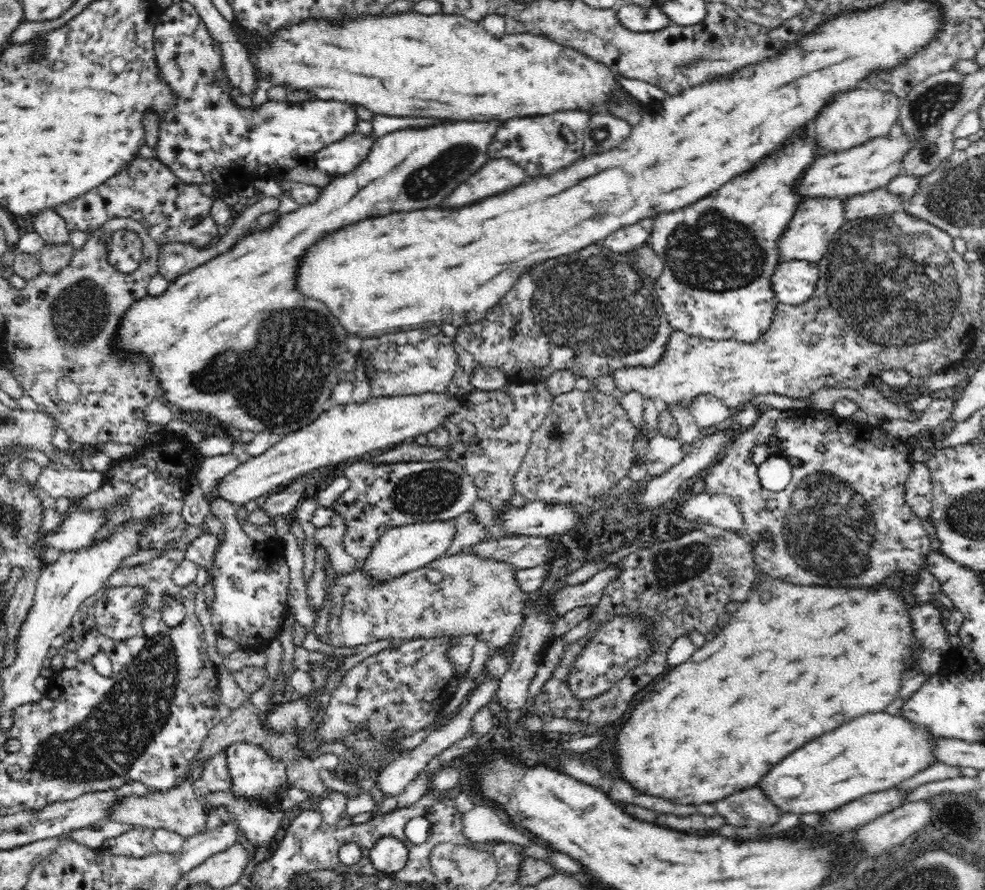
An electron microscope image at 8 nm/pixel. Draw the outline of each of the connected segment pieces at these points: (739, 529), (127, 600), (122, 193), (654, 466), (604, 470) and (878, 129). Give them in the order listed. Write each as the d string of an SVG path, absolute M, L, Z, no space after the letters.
M710 493L691 496L681 508L681 515L698 524L714 524L725 531L732 531L746 540L751 548L752 540L744 528L744 517L737 504L728 495Z
M118 587L99 594L95 602L95 624L112 640L126 640L142 633L140 602L146 591L140 587Z
M136 155L117 175L86 194L54 208L66 221L69 232L86 231L89 234L105 222L115 218L138 221L148 229L149 235L162 247L170 243L184 243L202 249L212 242L218 227L210 215L212 197L200 192L199 185L184 184L175 179L170 170L156 157L144 159Z
M658 435L647 442L644 465L647 474L652 477L668 472L684 460L686 454L682 451L681 443L677 440L668 439L666 436Z
M574 388L568 392L556 394L549 413L538 430L534 432L526 456L514 475L515 491L532 501L598 505L594 503L594 498L598 494L608 492L616 482L620 482L637 462L635 444L640 437L640 428L627 416L617 393L607 394L596 388L586 391Z
M861 84L851 90L840 92L828 104L822 106L822 112L814 118L816 140L826 152L854 148L895 130L899 120L899 110L900 99L894 93Z

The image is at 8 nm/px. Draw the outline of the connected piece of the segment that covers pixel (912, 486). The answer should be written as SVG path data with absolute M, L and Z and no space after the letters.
M920 461L911 462L908 480L906 480L906 504L912 507L914 516L927 520L933 525L933 488L929 468Z

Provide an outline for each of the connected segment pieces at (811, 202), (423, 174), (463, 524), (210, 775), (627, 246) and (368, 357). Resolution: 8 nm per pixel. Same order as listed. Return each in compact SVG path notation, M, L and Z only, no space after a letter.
M808 196L798 206L790 224L779 240L779 258L781 262L792 260L805 260L815 264L826 254L830 240L836 238L842 225L846 224L845 218L846 198L819 198L819 196Z
M490 120L490 122L446 122L446 124L436 124L430 128L406 128L406 130L396 130L390 134L377 137L374 144L370 146L368 156L348 174L332 175L332 180L320 188L318 200L310 204L304 204L294 210L294 212L283 214L277 217L274 224L268 228L262 228L244 235L228 252L214 257L206 264L194 268L175 278L169 283L167 289L161 296L147 296L144 300L136 301L136 304L126 312L122 328L118 330L118 340L116 347L123 354L143 354L146 359L150 359L154 377L159 381L160 395L163 401L167 402L178 413L189 412L189 415L207 415L213 418L215 424L229 428L237 434L242 431L272 432L281 438L285 435L302 430L306 425L314 422L326 409L326 402L331 398L334 386L336 386L340 373L342 372L342 360L347 352L347 341L349 338L346 329L342 327L339 320L334 320L334 316L328 312L326 306L320 304L320 300L310 300L302 296L296 288L296 276L298 276L298 264L302 262L302 256L310 246L314 246L318 240L324 238L324 234L330 234L332 230L344 228L348 224L356 224L360 220L366 220L370 216L386 216L390 212L400 212L400 210L414 210L414 208L432 208L442 204L444 198L448 198L456 188L466 182L484 163L491 158L489 156L489 146L493 141L493 136L501 127L502 121Z
M466 510L464 514L456 516L454 527L456 527L456 536L450 548L444 552L446 556L459 553L461 550L467 551L470 545L482 540L494 539L490 537L484 525L477 520L477 515L472 510Z
M220 750L218 754L214 754L212 759L205 762L202 778L196 781L193 786L196 795L200 799L212 792L232 790L234 782L232 782L232 777L230 777L225 750Z
M652 218L640 220L638 224L630 224L626 228L620 228L618 232L612 232L612 236L606 236L602 245L615 253L626 253L628 250L646 245L646 240L652 232Z
M440 327L408 329L407 331L362 340L358 352L370 386L370 397L447 392L457 368L458 355L453 340Z

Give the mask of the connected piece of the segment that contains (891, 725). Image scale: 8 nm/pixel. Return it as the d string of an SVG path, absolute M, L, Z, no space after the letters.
M900 713L858 716L856 720L842 724L842 728L822 734L818 740L812 740L786 756L760 780L760 788L782 812L834 811L874 790L895 788L900 782L926 770L936 762L936 738L930 730L910 722Z

